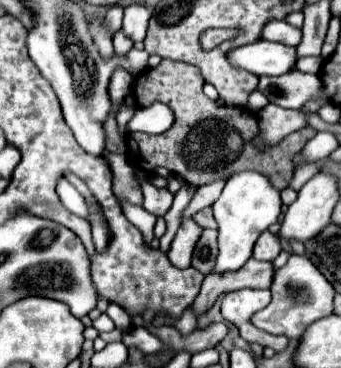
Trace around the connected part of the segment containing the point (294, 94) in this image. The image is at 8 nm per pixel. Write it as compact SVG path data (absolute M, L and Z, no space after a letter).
M287 73L281 77L261 77L257 87L271 103L285 109L299 109L303 103L311 99L319 99L321 95L321 79L319 75L307 73Z

